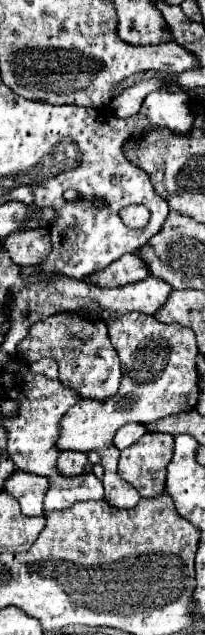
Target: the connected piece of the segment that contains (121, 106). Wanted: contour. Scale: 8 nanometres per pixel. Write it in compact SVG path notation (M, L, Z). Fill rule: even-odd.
M156 77L138 81L138 83L132 85L130 89L126 89L120 97L114 97L112 103L110 103L110 107L112 107L114 115L118 115L118 117L136 115L136 113L140 111L140 107L142 107L144 97L146 97L148 93L164 87L164 85L166 85L166 81L164 81L164 79L156 79Z

